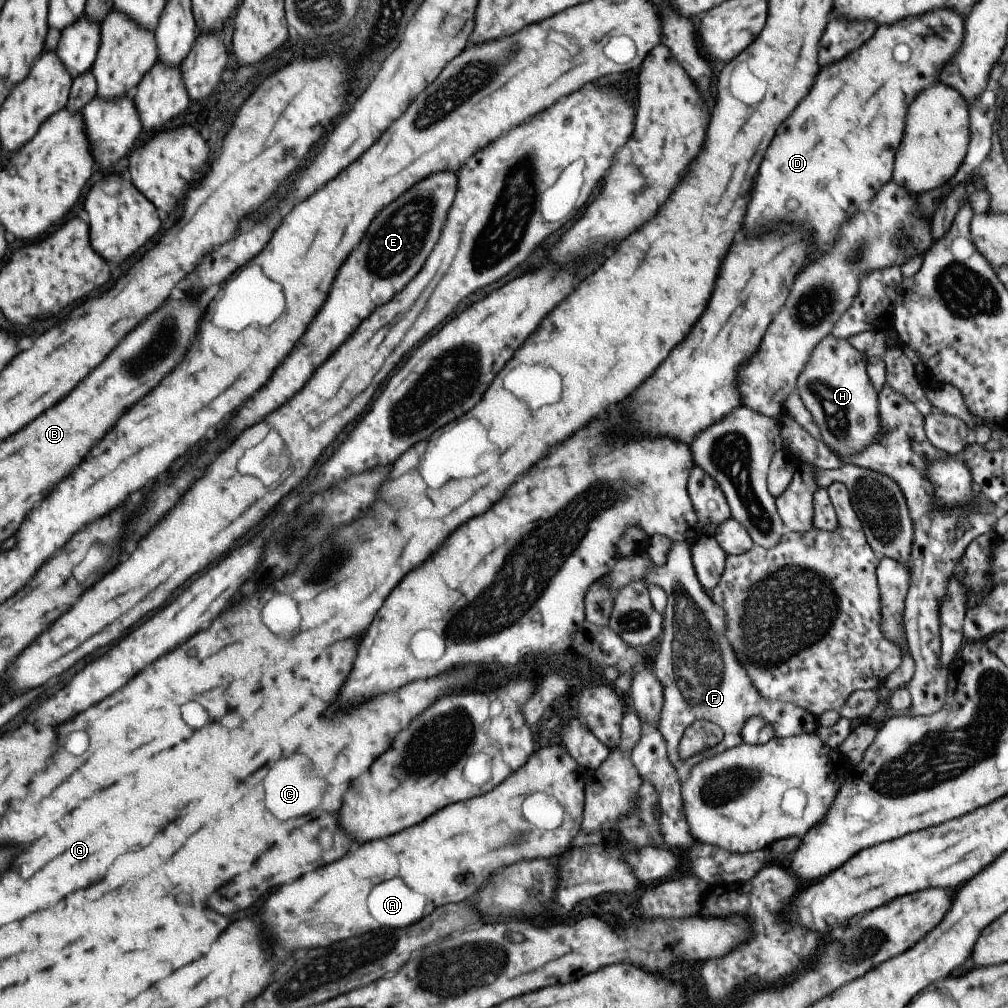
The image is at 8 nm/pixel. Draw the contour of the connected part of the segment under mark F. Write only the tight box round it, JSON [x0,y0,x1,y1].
[643,541,818,783]

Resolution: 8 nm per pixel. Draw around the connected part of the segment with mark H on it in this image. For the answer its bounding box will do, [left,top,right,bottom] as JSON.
[795,334,883,456]

